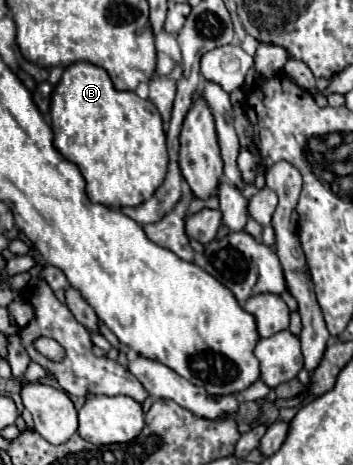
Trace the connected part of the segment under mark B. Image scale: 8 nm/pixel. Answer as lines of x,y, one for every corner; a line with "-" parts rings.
76,62
64,70
58,86
52,92
50,118
56,148
64,158
80,168
82,176
86,178
86,194
92,202
110,208
136,206
148,200
162,184
168,166
168,152
162,118
156,106
150,100
142,100
134,92
116,90
110,76
100,66
94,66
90,62

